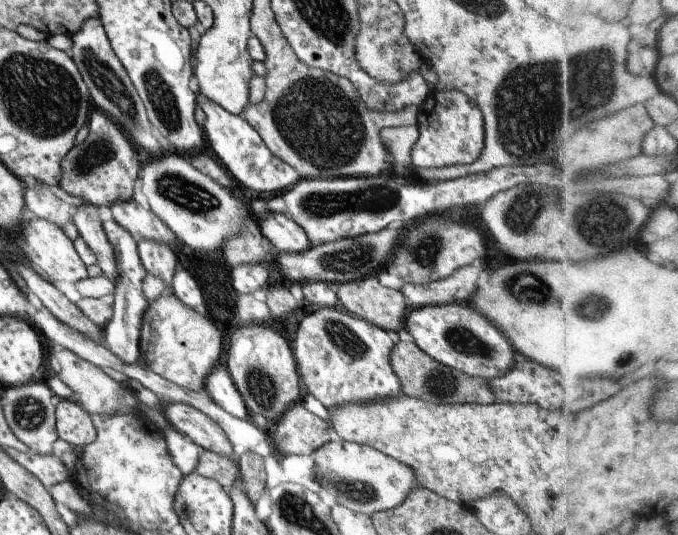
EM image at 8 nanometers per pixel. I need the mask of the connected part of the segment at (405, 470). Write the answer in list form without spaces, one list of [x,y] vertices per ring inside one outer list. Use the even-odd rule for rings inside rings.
[[[330,439],[328,444],[318,448],[314,452],[313,470],[320,489],[334,496],[338,505],[344,506],[353,512],[366,514],[369,517],[376,514],[376,512],[386,512],[392,510],[392,508],[402,506],[402,502],[406,500],[406,496],[410,496],[412,490],[416,490],[416,488],[418,490],[424,489],[424,486],[420,486],[420,482],[418,482],[412,468],[390,459],[382,452],[370,448],[370,446],[350,441],[338,440],[338,442],[333,442]]]

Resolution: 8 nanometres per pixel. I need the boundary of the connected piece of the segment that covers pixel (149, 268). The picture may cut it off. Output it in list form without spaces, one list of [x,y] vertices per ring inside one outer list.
[[[140,240],[137,242],[138,253],[147,274],[166,282],[166,292],[174,294],[172,278],[178,267],[178,258],[166,242],[156,240]]]

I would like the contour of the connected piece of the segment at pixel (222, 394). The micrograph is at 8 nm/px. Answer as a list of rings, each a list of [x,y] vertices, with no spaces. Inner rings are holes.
[[[222,362],[212,368],[206,378],[206,392],[210,399],[234,417],[242,420],[250,418],[242,396],[238,393],[227,366]]]

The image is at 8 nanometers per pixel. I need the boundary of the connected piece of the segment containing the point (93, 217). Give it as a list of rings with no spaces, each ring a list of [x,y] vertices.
[[[78,204],[75,208],[76,214],[74,214],[73,224],[76,225],[79,236],[96,254],[97,265],[100,266],[103,276],[116,286],[120,270],[110,242],[104,234],[103,223],[100,221],[100,208],[92,206],[92,204]]]

